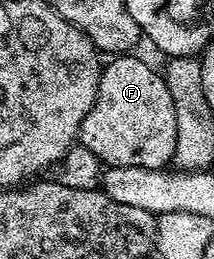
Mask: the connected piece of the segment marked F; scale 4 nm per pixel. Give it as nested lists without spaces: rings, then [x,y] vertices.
[[[114,55],[101,66],[96,99],[80,123],[78,141],[106,167],[164,169],[173,162],[176,151],[176,107],[165,76],[134,56]]]

